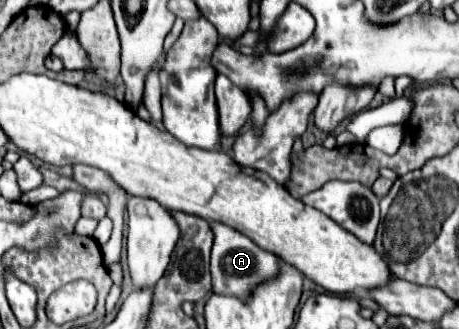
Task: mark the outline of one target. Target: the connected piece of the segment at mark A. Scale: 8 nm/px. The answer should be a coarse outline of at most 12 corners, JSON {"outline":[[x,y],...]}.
{"outline":[[209,222],[213,294],[247,300],[279,258],[241,232]]}

